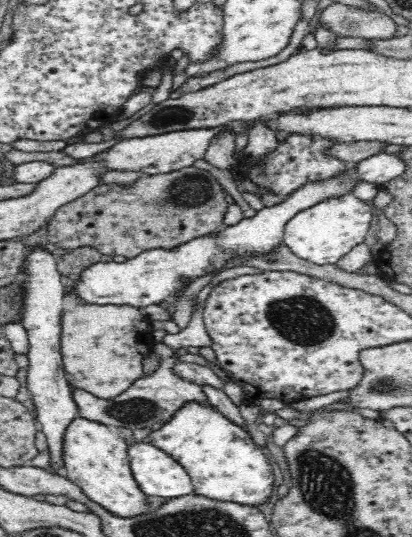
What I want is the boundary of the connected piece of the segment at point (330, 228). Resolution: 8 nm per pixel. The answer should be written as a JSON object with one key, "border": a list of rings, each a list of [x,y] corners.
{"border":[[[352,191],[329,197],[299,211],[285,223],[283,244],[300,259],[314,265],[334,264],[366,239],[372,221],[372,203],[358,199]]]}

